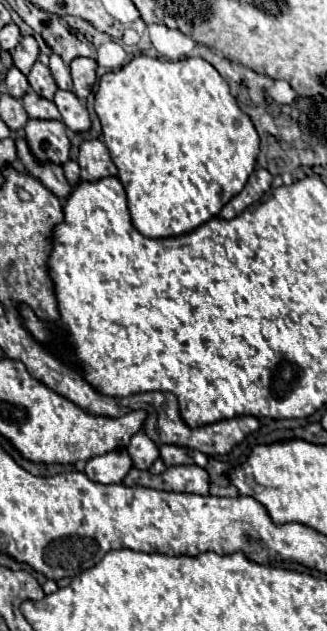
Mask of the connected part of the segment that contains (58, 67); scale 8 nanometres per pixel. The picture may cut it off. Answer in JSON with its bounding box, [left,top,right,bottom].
[48,54,72,90]

